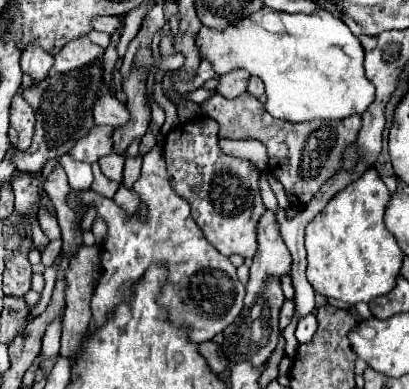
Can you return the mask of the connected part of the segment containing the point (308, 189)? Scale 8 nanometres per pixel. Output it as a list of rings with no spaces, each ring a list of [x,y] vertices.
[[[246,92],[234,100],[222,98],[220,94],[212,94],[200,104],[200,110],[202,114],[214,118],[220,124],[218,138],[254,138],[264,142],[270,156],[268,170],[282,182],[290,204],[294,200],[300,206],[310,202],[310,198],[320,190],[320,186],[336,174],[336,170],[340,168],[342,150],[356,140],[358,130],[362,126],[362,120],[356,114],[344,120],[312,120],[300,124],[276,120],[264,110],[264,104],[260,104],[258,98]]]

